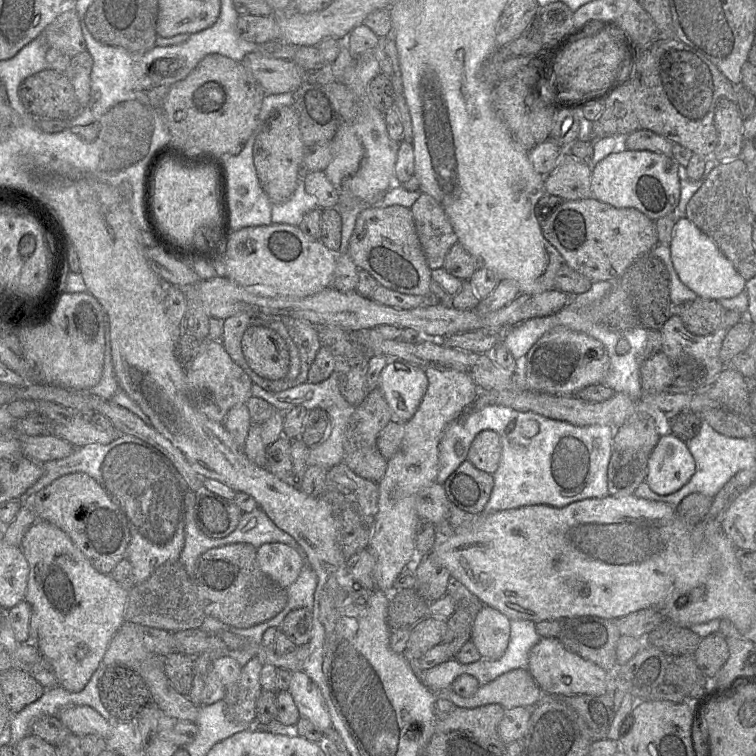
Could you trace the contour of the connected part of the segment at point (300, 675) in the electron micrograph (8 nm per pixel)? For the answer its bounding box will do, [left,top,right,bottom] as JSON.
[288,671,332,733]

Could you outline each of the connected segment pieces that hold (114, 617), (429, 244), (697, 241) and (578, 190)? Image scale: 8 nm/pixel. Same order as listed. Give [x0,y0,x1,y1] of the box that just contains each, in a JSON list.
[[20,520,128,692],[410,193,458,268],[670,217,746,301],[544,150,592,201]]

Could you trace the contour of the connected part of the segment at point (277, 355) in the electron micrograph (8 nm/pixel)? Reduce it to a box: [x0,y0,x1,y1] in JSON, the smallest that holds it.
[241,326,289,380]

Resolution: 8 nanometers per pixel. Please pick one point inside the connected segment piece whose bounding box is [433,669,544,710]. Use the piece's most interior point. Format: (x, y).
(516, 688)

